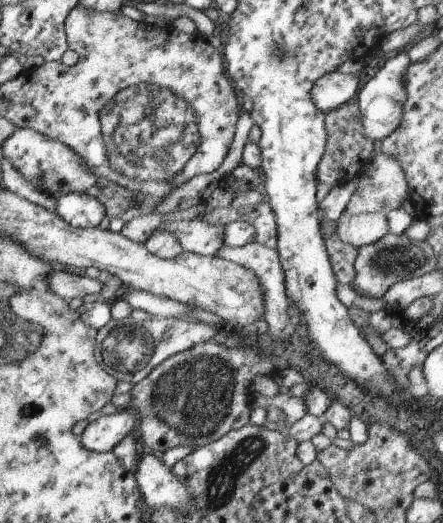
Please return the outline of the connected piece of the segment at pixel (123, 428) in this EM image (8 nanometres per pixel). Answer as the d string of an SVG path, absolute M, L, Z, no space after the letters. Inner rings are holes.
M119 408L110 415L101 416L84 428L78 436L83 449L93 453L108 452L123 437L136 430L137 417L125 408Z

